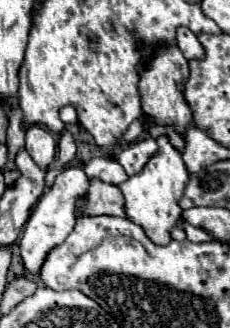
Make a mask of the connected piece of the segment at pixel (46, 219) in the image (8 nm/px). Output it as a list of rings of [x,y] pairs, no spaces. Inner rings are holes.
[[[72,165],[72,167],[66,167],[54,181],[52,189],[48,189],[38,205],[34,207],[26,227],[24,227],[24,233],[22,233],[22,239],[20,239],[20,251],[22,251],[22,259],[24,259],[24,265],[26,269],[36,275],[38,273],[38,267],[42,267],[42,259],[46,259],[46,251],[50,251],[52,247],[56,247],[58,243],[62,243],[62,239],[66,239],[66,235],[74,229],[74,223],[76,223],[76,199],[84,197],[86,191],[88,191],[88,175],[84,173],[82,165]]]

